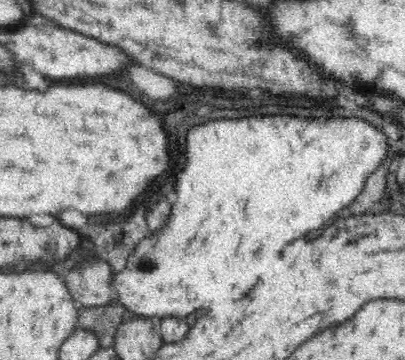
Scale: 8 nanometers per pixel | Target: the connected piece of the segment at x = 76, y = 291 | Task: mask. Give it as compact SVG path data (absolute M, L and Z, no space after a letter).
M90 258L68 271L65 283L78 306L97 308L114 301L114 291L110 286L113 273L106 260Z

